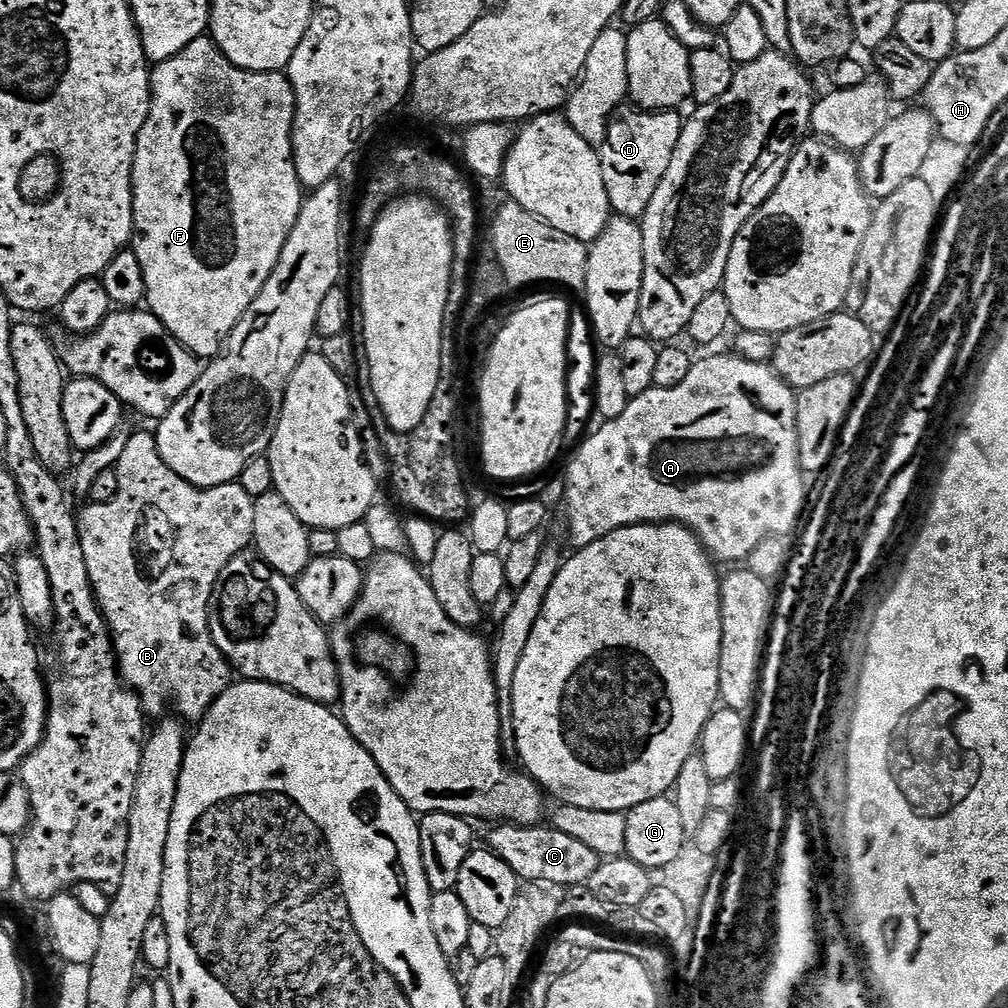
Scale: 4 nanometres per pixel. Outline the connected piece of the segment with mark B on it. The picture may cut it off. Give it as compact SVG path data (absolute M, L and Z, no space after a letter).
M151 431L135 432L130 435L126 444L126 450L122 453L122 458L115 466L118 478L118 494L110 502L89 503L89 508L85 512L81 511L78 516L80 526L80 541L82 542L82 554L86 554L86 566L90 574L92 588L96 592L96 600L100 603L100 608L104 612L104 617L108 622L108 629L112 631L112 644L116 648L116 663L120 669L120 674L124 678L124 683L140 697L141 701L149 709L156 712L163 710L167 704L176 704L176 708L185 721L200 722L207 717L213 704L219 699L220 695L234 683L234 669L232 663L228 661L216 645L212 637L212 626L210 623L210 613L214 608L214 597L218 592L220 575L222 570L236 556L245 551L244 548L253 543L256 535L256 502L253 496L246 494L242 490L239 482L214 486L213 488L199 488L190 482L186 482L162 458L162 454L156 445L156 437Z

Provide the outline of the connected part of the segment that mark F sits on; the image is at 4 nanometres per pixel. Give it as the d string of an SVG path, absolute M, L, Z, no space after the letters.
M211 35L200 36L186 50L174 54L174 58L159 61L151 69L150 87L152 101L142 134L138 134L138 146L134 154L132 171L132 197L134 198L134 251L138 262L142 262L142 274L146 278L146 308L164 323L174 339L196 356L215 358L221 355L229 336L238 322L250 310L254 298L266 286L274 266L280 260L282 246L298 218L306 199L305 189L298 178L296 162L292 157L292 127L296 114L296 94L284 72L251 72L242 70L226 58Z

